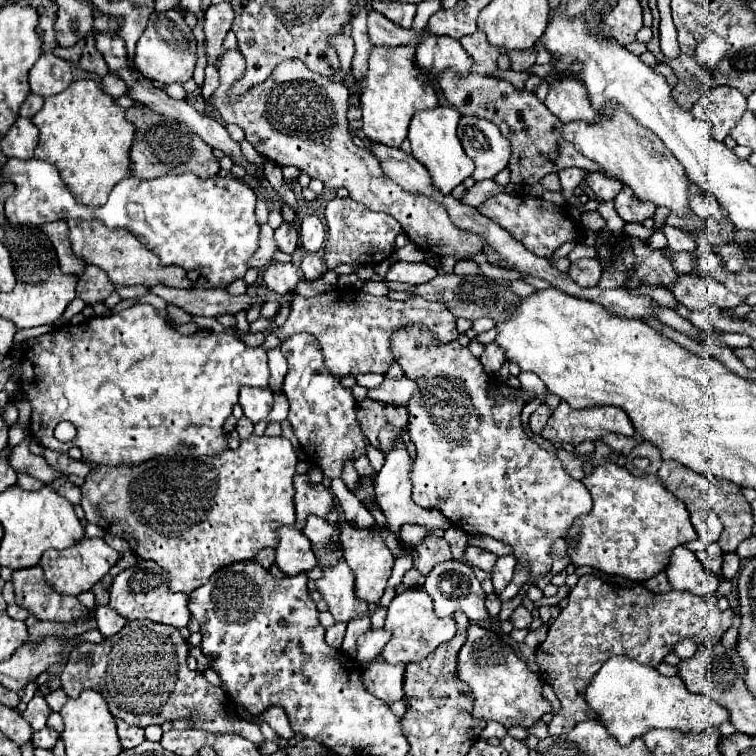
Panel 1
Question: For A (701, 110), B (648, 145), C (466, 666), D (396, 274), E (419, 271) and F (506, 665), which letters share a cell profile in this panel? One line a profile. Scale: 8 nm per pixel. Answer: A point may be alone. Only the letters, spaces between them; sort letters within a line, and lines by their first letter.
A
B
C F
D E

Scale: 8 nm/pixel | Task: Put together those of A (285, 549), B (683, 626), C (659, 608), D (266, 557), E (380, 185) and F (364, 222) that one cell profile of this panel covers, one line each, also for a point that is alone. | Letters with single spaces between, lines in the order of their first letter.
A
B C
D
E
F

